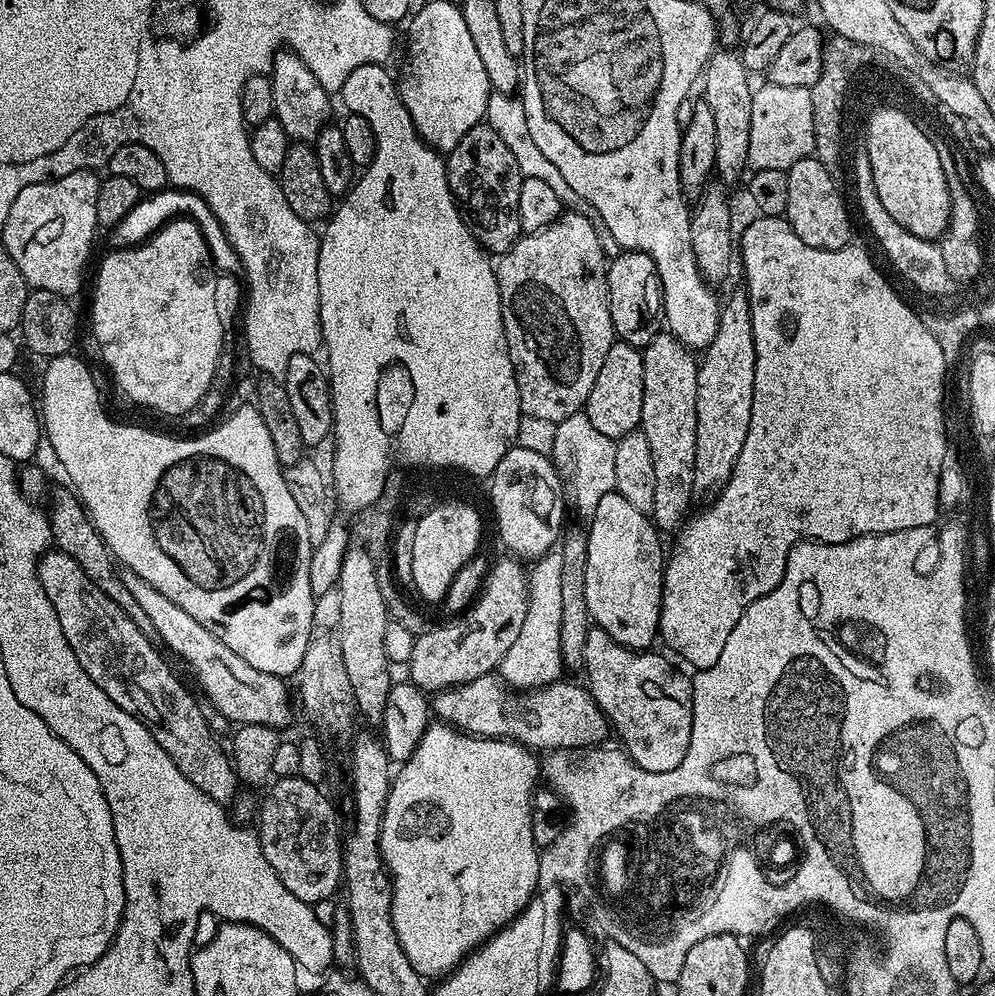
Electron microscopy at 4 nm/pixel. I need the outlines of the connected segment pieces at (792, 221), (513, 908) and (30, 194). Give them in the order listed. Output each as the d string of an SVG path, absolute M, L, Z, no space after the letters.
M815 155L794 162L787 170L790 182L790 199L786 201L784 216L788 225L806 242L806 246L814 246L822 250L838 250L845 248L853 239L852 220L848 217L848 208L844 205L844 196L836 185L837 177Z
M436 722L422 734L422 742L418 742L418 750L405 764L399 765L392 777L392 788L388 792L388 801L384 807L384 817L380 827L380 856L388 867L388 875L392 877L392 921L398 940L402 942L402 950L406 950L406 958L410 958L410 966L418 970L425 978L443 978L453 972L461 960L476 951L480 945L505 928L515 916L524 911L532 901L542 880L540 871L541 849L537 848L532 833L532 809L534 807L534 791L536 776L541 775L542 768L538 763L537 753L531 748L513 742L508 738L483 739L467 732L460 731L448 723Z
M78 170L60 180L38 182L14 198L10 215L2 229L2 243L14 258L14 266L32 288L50 290L65 298L84 284L84 267L92 252L92 239L98 233L98 190L101 177L92 170Z

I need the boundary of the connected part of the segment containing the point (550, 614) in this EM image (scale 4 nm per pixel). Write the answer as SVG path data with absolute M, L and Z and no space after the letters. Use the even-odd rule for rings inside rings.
M558 550L547 552L535 561L528 578L528 609L526 622L514 646L506 650L498 669L500 680L509 689L535 690L546 684L555 684L565 671L560 649L560 627L562 626L562 554Z

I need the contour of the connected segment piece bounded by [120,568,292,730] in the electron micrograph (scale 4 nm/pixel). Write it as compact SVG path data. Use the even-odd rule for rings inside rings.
M124 568L120 572L122 582L126 582L126 590L142 606L143 612L150 617L152 629L155 635L186 663L192 667L196 680L200 683L202 691L208 695L210 703L216 707L215 711L225 716L233 725L257 724L258 726L270 726L277 730L284 727L292 720L292 700L288 697L288 688L283 679L274 674L266 674L262 670L254 670L250 662L238 658L222 638L214 638L202 622L190 618L178 602L170 602L166 594L154 590L146 578L138 578L134 570Z

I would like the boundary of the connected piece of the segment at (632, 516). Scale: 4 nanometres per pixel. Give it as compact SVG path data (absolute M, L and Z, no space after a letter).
M618 491L602 494L598 506L592 511L587 525L588 557L586 558L586 606L591 623L606 630L614 642L633 650L648 650L657 643L660 631L660 607L664 593L664 566L666 548L660 545L662 539L649 513L630 506Z

